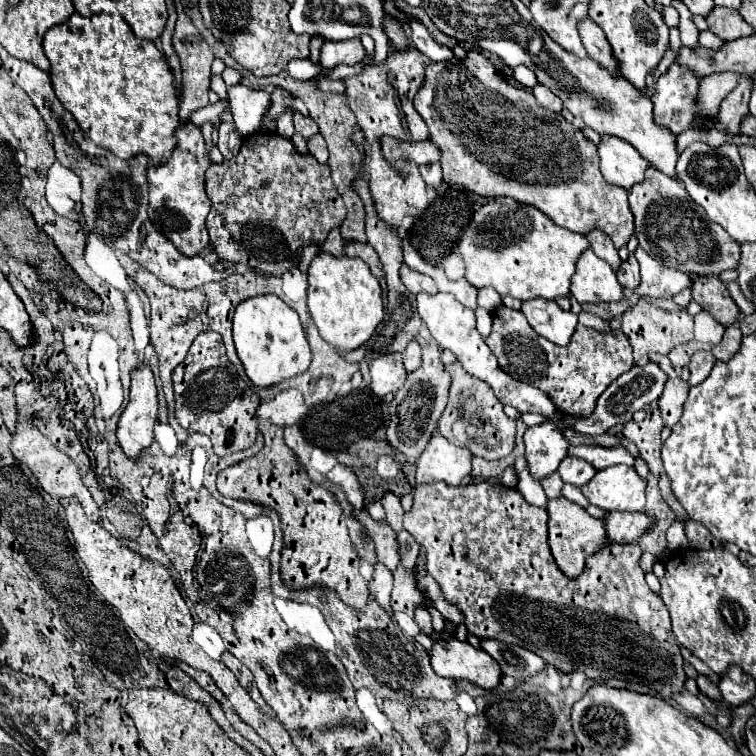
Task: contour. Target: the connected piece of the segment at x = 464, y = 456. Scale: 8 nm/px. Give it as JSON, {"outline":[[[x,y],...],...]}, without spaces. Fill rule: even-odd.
{"outline":[[[439,432],[433,434],[427,448],[417,460],[417,482],[447,482],[449,486],[459,486],[471,476],[471,450],[451,444]]]}

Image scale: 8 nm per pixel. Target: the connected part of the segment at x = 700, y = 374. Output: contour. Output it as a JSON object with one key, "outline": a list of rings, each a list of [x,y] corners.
{"outline":[[[695,352],[691,356],[691,362],[689,362],[689,374],[691,376],[689,376],[687,384],[689,386],[701,384],[709,376],[713,364],[715,364],[715,356],[711,352]]]}

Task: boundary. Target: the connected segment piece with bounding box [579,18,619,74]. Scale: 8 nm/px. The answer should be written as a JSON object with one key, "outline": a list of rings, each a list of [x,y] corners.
{"outline":[[[583,18],[579,22],[579,34],[581,34],[581,40],[583,40],[583,46],[585,46],[587,54],[593,60],[597,60],[601,66],[605,66],[607,70],[617,74],[619,68],[617,68],[615,58],[611,56],[611,46],[607,44],[607,38],[605,38],[603,30],[595,22],[591,22],[591,18]]]}

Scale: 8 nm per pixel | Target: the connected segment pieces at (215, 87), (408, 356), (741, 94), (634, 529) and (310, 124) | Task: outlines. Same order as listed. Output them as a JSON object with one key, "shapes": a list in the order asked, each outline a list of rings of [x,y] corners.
{"shapes":[[[[221,75],[211,76],[210,89],[214,91],[220,99],[227,99],[227,87]]],[[[417,340],[409,342],[407,350],[403,352],[403,366],[405,366],[407,374],[415,372],[421,366],[421,346],[417,344]]],[[[741,76],[739,84],[721,102],[721,110],[717,114],[717,124],[715,124],[717,130],[721,130],[729,136],[741,134],[739,122],[743,116],[749,114],[749,108],[747,108],[749,94],[751,94],[751,76]]],[[[607,512],[607,542],[637,542],[653,528],[653,518],[647,512]]],[[[295,112],[293,116],[293,122],[295,122],[295,130],[303,136],[303,138],[311,138],[319,132],[319,126],[313,122],[313,118],[305,118],[303,114]]]]}

